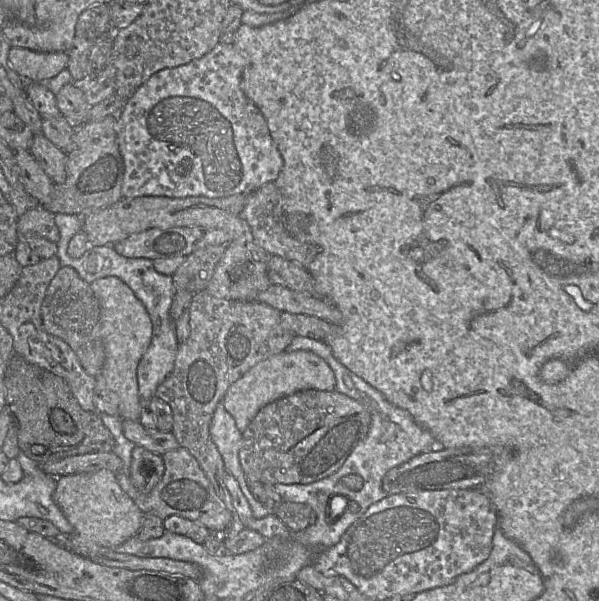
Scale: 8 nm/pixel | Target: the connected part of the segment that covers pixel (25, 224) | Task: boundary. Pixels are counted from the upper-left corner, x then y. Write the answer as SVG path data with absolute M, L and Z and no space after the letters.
M42 206L26 211L17 219L19 239L24 238L26 235L37 235L57 243L60 234L54 215Z

